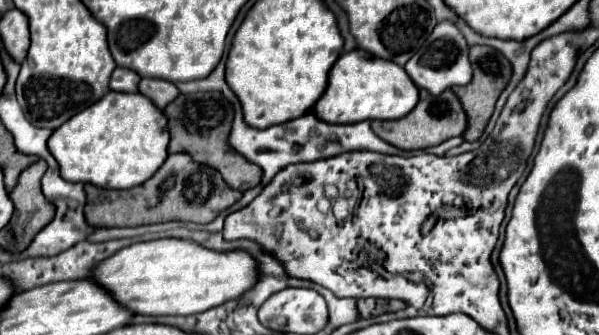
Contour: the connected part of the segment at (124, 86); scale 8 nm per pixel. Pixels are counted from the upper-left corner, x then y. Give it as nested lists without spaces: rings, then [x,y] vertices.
[[[116,67],[112,77],[110,77],[110,89],[120,91],[120,93],[136,93],[138,91],[140,77],[124,67]]]

